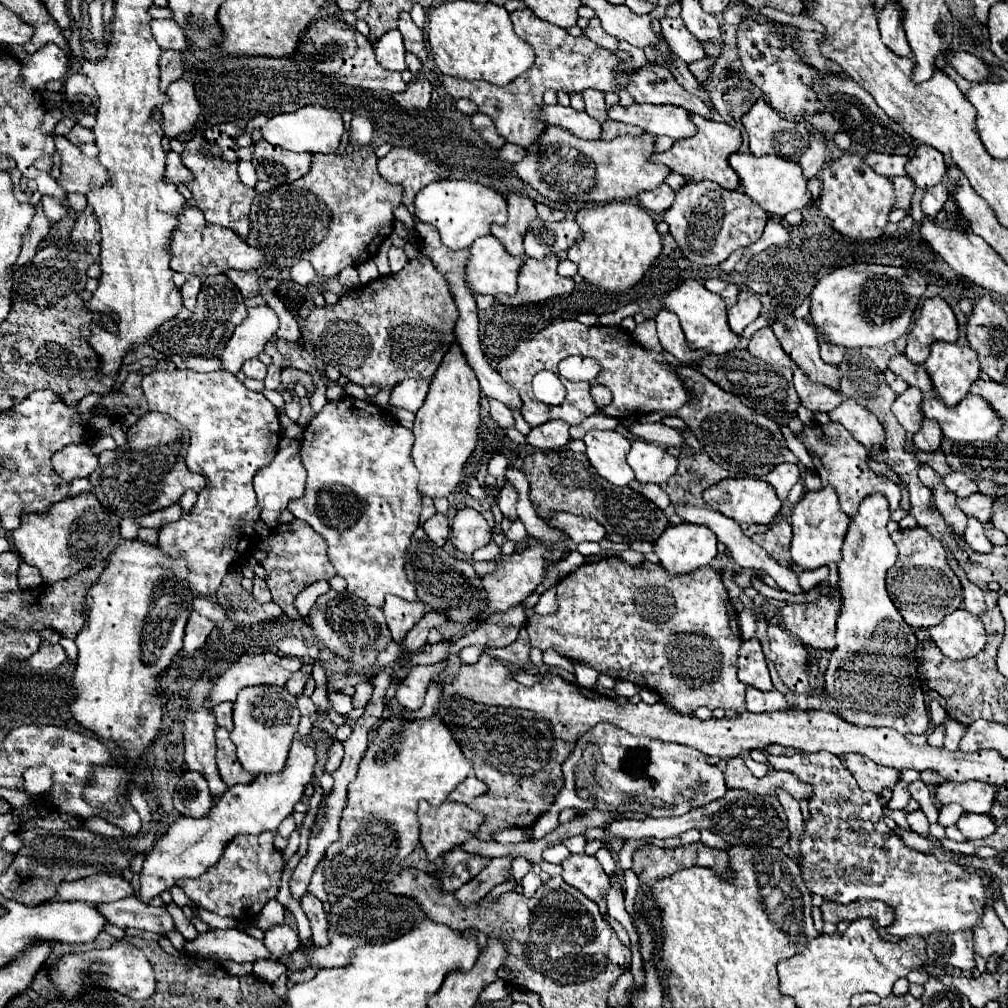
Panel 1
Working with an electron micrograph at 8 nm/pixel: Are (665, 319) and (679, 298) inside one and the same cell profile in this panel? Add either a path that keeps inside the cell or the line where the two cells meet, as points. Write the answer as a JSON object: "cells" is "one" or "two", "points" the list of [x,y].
{"cells":"two","points":[[664,307],[678,316],[689,348],[691,350],[708,351],[708,353]]}

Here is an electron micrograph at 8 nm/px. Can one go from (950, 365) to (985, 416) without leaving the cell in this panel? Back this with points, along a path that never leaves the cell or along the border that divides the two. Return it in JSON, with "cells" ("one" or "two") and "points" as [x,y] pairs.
{"cells":"two","points":[[933,396],[937,397],[938,399],[942,399],[942,403],[945,403],[946,407],[954,408],[957,407],[957,404],[960,404],[970,393]]}

